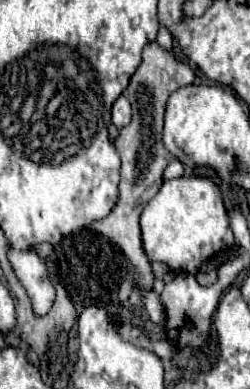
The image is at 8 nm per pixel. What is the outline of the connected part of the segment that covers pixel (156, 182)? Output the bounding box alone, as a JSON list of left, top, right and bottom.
[92,43,194,289]

